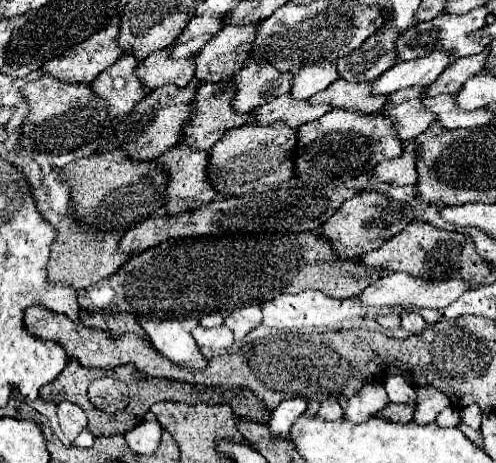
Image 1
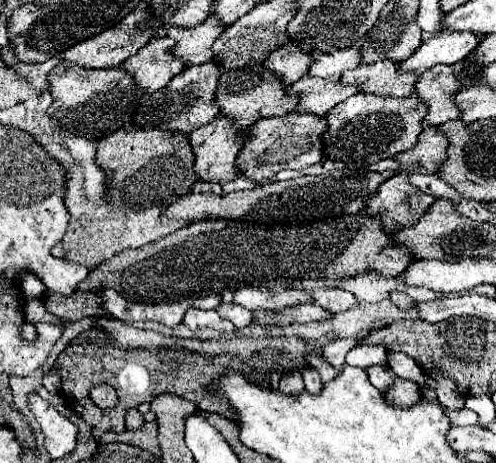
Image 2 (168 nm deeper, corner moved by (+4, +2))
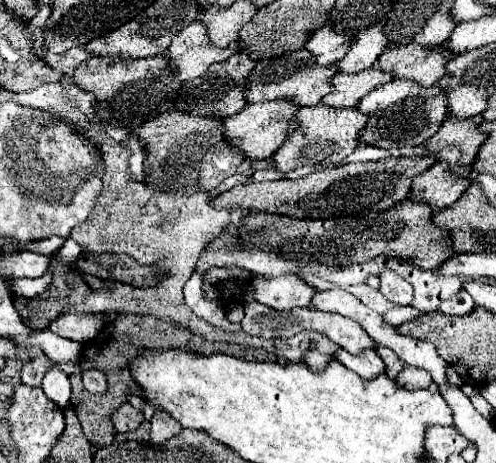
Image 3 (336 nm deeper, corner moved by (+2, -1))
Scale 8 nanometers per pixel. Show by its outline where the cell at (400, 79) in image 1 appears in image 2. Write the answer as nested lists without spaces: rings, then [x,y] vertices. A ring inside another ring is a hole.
[[[444,31],[434,35],[432,39],[424,41],[406,61],[398,63],[400,73],[424,73],[432,69],[434,65],[452,65],[462,61],[474,47],[478,47],[480,37],[464,31],[464,33],[454,33],[454,31]]]

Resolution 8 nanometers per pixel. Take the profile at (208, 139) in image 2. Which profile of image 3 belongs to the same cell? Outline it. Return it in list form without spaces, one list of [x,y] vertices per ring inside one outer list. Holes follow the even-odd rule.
[[[270,100],[270,102],[260,102],[260,104],[246,104],[242,112],[230,118],[224,118],[224,136],[228,144],[242,148],[250,160],[270,158],[282,146],[286,136],[290,136],[296,130],[298,110],[300,106],[294,104],[292,100]]]

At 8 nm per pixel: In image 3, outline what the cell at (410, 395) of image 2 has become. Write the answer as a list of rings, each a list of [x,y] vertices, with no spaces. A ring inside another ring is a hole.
[[[406,366],[400,372],[400,376],[396,378],[396,382],[406,390],[420,390],[420,388],[428,388],[432,384],[430,374],[426,374],[426,370],[418,370],[414,366]]]

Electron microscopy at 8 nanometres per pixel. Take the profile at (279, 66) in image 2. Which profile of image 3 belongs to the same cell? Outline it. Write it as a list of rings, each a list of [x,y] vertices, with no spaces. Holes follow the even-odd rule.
[[[324,26],[314,32],[306,48],[316,56],[316,62],[320,66],[330,66],[346,56],[354,40],[354,34],[340,34],[332,26]]]

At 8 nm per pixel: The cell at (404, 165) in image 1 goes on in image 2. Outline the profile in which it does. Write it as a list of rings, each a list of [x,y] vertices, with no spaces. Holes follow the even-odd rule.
[[[426,127],[418,135],[418,141],[412,149],[396,155],[394,159],[400,163],[400,169],[408,169],[416,165],[420,173],[424,171],[436,171],[438,165],[446,159],[446,147],[448,141],[436,127]]]

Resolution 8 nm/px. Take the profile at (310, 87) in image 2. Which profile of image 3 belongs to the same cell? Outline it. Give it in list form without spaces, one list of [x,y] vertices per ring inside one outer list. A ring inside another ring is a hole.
[[[368,68],[368,70],[360,70],[354,74],[336,74],[334,76],[334,86],[336,90],[326,94],[322,98],[322,102],[326,106],[356,106],[360,102],[360,98],[364,98],[370,90],[378,88],[380,84],[386,84],[394,80],[394,72],[382,72],[378,68]]]

